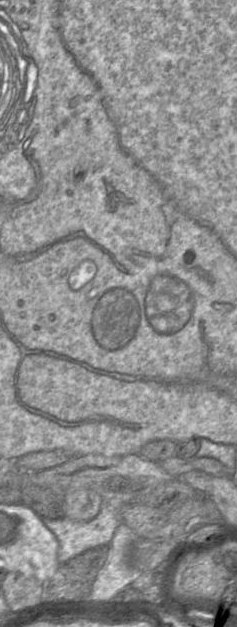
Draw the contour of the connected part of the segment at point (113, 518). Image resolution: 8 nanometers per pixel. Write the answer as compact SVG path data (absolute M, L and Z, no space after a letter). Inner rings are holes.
M103 500L100 512L89 521L42 519L58 540L58 561L63 564L87 550L107 547L120 525L120 510L105 505Z

